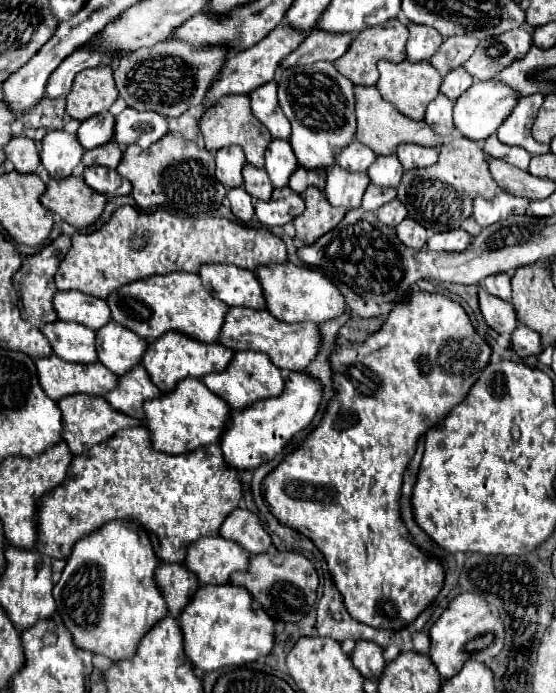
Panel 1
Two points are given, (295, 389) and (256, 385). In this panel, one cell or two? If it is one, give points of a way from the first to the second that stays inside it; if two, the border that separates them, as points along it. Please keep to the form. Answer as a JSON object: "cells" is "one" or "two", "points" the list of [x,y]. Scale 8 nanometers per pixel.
{"cells":"two","points":[[231,410],[244,410],[250,408],[250,405],[257,404],[258,401],[279,397],[284,392],[285,381]]}

